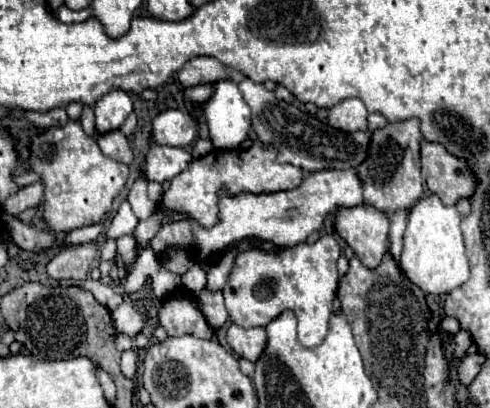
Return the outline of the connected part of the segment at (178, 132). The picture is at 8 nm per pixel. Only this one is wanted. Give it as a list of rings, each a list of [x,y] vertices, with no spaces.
[[[169,109],[151,119],[151,139],[157,145],[191,147],[197,135],[197,119],[187,111]]]

